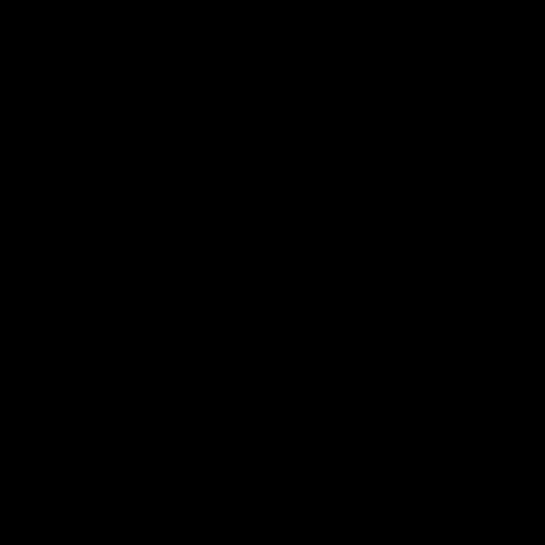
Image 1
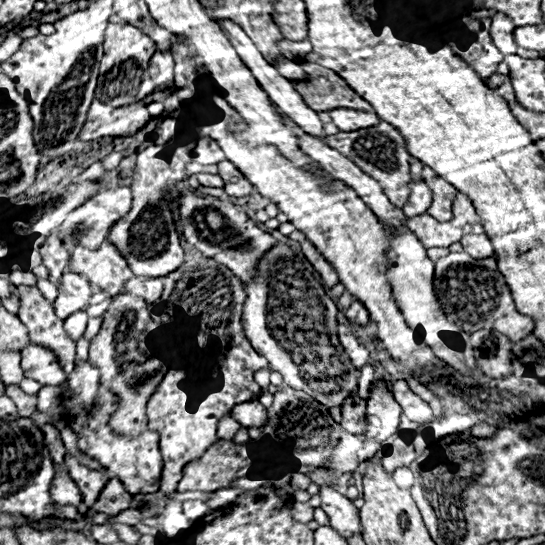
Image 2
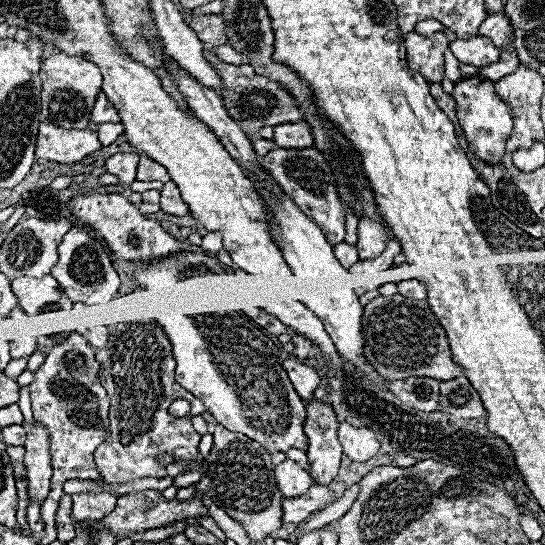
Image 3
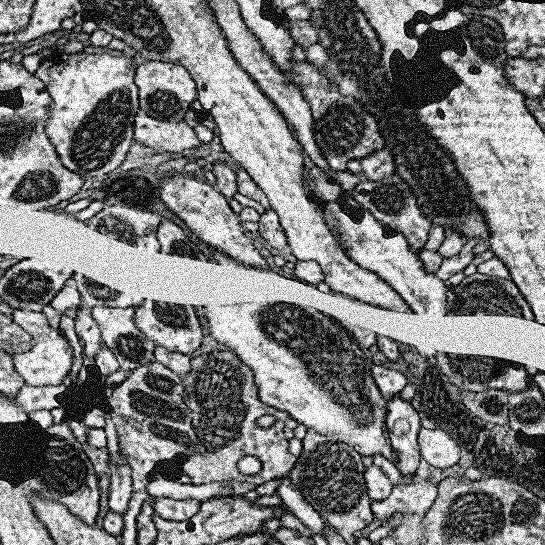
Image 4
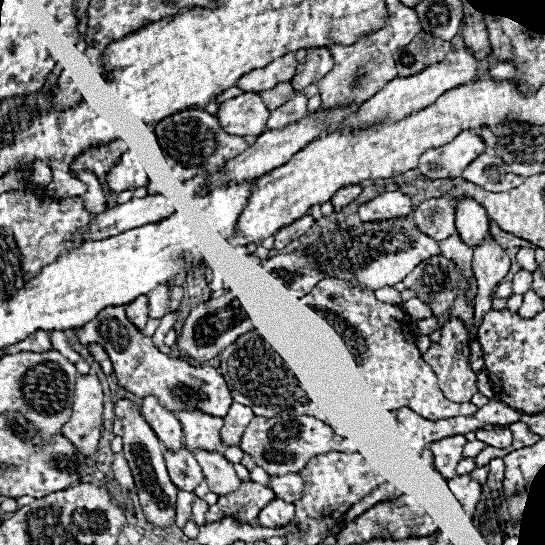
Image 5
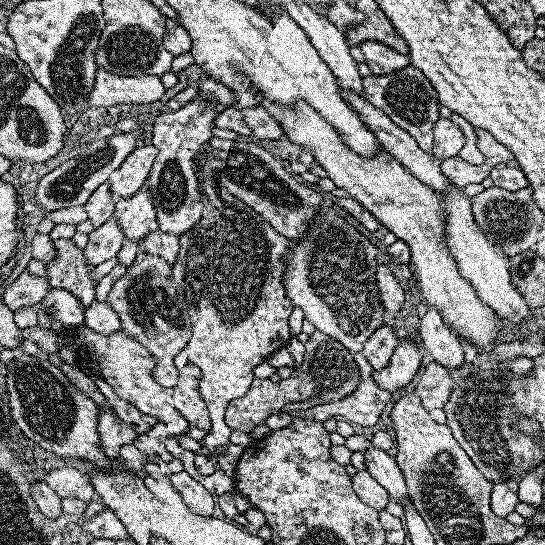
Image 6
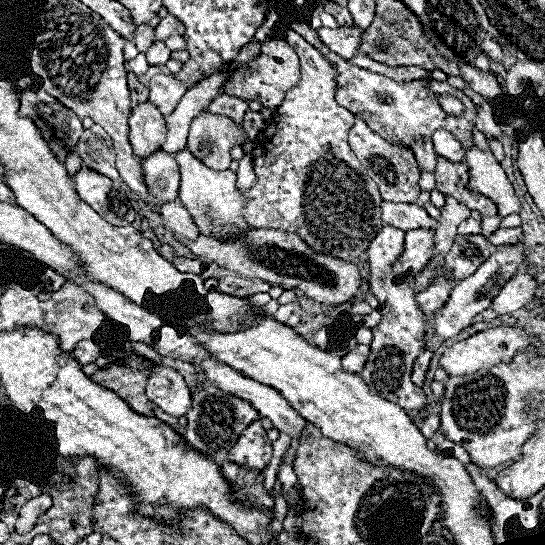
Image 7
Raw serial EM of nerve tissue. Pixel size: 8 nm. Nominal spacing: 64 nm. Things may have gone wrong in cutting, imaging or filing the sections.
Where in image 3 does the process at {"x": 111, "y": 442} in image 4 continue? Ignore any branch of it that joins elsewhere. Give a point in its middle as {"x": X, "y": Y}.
{"x": 25, "y": 394}

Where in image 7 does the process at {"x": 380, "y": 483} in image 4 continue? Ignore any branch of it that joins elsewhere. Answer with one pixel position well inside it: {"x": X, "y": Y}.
{"x": 160, "y": 175}

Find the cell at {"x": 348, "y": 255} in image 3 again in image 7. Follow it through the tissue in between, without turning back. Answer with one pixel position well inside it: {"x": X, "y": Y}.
{"x": 168, "y": 390}

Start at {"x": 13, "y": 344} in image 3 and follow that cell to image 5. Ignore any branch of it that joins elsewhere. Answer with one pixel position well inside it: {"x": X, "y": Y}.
{"x": 222, "y": 476}

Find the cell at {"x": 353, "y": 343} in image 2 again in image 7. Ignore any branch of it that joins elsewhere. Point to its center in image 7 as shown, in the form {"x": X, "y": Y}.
{"x": 177, "y": 220}

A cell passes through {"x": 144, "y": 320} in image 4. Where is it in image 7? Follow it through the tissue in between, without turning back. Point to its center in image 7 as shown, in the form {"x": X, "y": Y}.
{"x": 396, "y": 339}

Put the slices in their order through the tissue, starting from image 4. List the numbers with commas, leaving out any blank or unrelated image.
4, 3, 2, 6, 5, 7

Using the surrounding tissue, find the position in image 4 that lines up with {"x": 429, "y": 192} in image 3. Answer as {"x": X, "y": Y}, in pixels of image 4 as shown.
{"x": 516, "y": 184}

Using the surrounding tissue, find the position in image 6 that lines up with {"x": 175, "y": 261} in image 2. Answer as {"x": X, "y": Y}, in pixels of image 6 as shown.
{"x": 192, "y": 220}

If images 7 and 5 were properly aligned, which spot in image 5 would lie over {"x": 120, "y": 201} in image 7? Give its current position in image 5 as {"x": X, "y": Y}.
{"x": 439, "y": 169}

